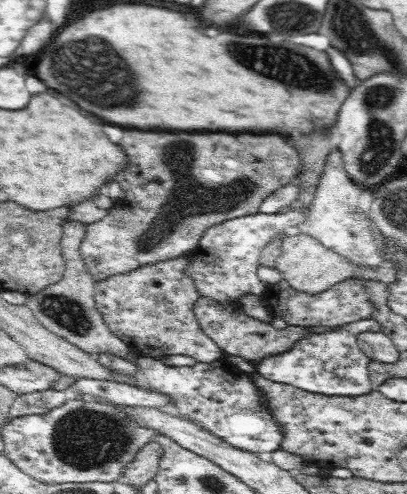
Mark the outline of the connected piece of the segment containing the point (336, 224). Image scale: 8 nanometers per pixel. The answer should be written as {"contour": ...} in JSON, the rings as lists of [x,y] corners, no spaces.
{"contour":[[[339,149],[328,154],[325,170],[317,181],[313,202],[310,204],[308,216],[303,221],[301,233],[311,236],[322,246],[329,247],[335,253],[343,255],[350,262],[359,266],[387,266],[385,256],[381,256],[383,239],[375,235],[373,224],[367,214],[359,208],[360,196],[365,192],[361,185],[356,184],[348,176],[344,168],[343,157]]]}

